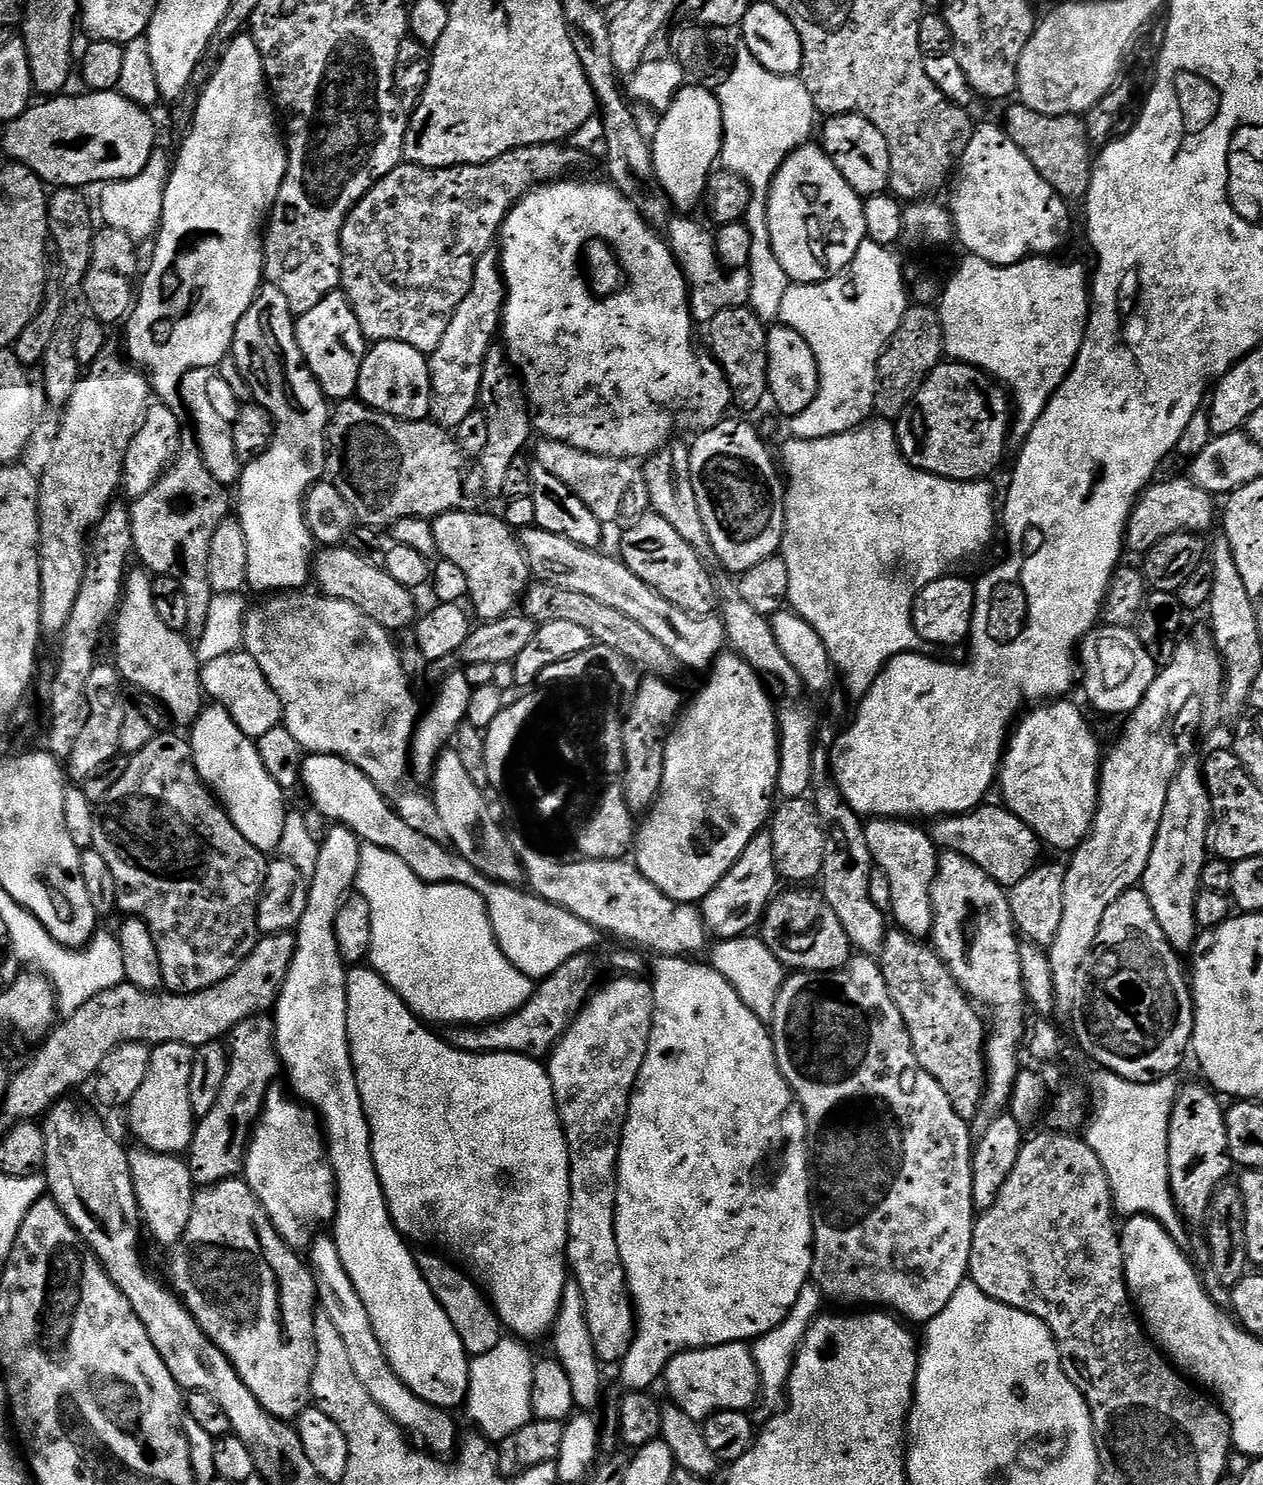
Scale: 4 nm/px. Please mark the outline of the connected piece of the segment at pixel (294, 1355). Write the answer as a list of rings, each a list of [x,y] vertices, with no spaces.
[[[243,1178],[223,1180],[197,1191],[186,1234],[182,1234],[171,1252],[171,1283],[192,1317],[200,1323],[200,1329],[226,1354],[250,1394],[258,1398],[270,1415],[285,1422],[295,1421],[312,1400],[316,1361],[314,1318],[318,1311],[316,1277],[301,1253],[274,1230],[266,1210]]]

